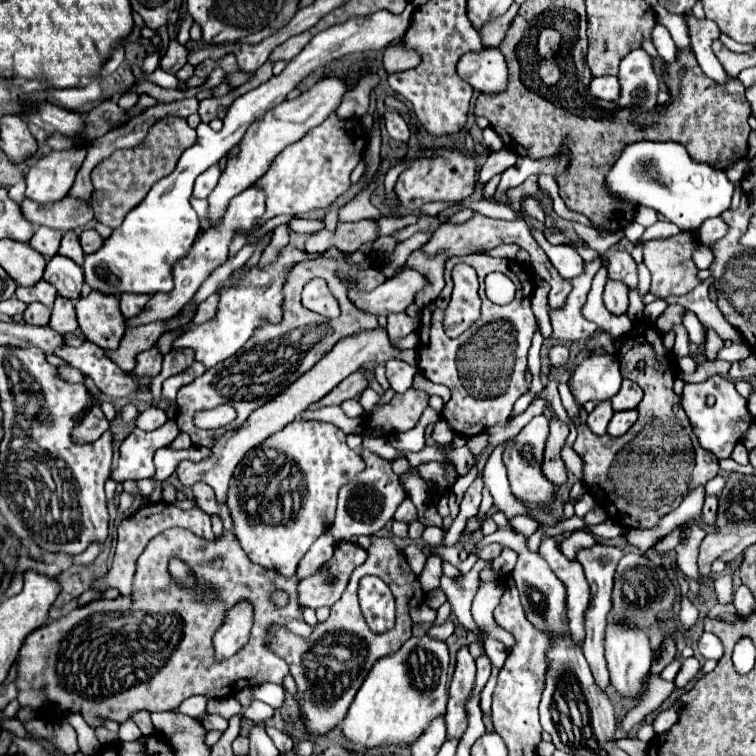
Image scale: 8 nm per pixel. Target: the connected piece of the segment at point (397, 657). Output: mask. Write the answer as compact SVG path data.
M429 636L409 638L399 652L391 654L391 658L375 662L341 724L343 736L365 750L405 748L415 744L431 720L445 716L447 712L447 668L449 650L445 642Z

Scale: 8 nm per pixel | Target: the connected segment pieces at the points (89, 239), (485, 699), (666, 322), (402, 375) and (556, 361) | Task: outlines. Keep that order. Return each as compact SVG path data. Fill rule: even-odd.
M83 230L81 246L83 246L85 254L93 254L103 246L103 238L97 234L97 230Z
M491 676L481 692L481 710L483 714L491 714L492 694L497 684L497 676Z
M667 306L667 310L657 318L655 328L659 328L661 332L669 332L673 324L681 324L683 312L685 312L685 308L681 308L681 306Z
M391 360L385 366L387 366L387 380L397 394L401 394L413 386L413 376L417 374L415 366L409 366L401 360Z
M557 344L557 346L553 346L553 348L549 350L549 358L551 358L551 364L553 364L553 366L565 364L565 362L569 360L569 348Z

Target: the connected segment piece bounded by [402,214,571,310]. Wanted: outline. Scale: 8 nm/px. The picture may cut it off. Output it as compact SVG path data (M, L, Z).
M475 214L471 220L467 220L467 222L463 222L463 224L443 224L443 226L439 226L437 232L433 234L433 238L429 240L429 244L425 244L421 250L415 250L415 252L407 258L407 262L405 262L402 269L411 268L411 270L417 270L417 272L423 274L423 276L427 278L427 282L429 282L429 286L425 286L425 288L417 294L415 304L417 304L419 308L423 308L423 306L429 306L429 304L439 296L439 292L443 290L443 286L439 286L439 282L443 280L443 266L445 266L447 258L465 256L465 254L475 254L475 252L487 252L487 250L499 246L501 242L503 242L503 244L517 242L521 248L525 248L525 250L529 252L533 270L535 270L543 280L547 280L547 282L551 284L551 292L549 292L549 306L551 306L551 310L561 308L561 306L565 304L569 292L571 292L571 282L567 282L565 278L561 278L561 276L557 274L557 270L551 266L547 254L545 254L545 252L539 248L539 244L533 240L527 222L525 222L525 220L511 220L511 222L509 222L509 220L493 220L493 218L485 218L485 216L481 216L481 214Z

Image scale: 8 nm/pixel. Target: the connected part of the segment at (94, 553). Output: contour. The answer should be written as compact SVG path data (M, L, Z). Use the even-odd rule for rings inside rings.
M97 542L92 543L83 553L79 555L73 555L72 564L73 565L89 565L95 558L99 555L101 548L100 544Z

